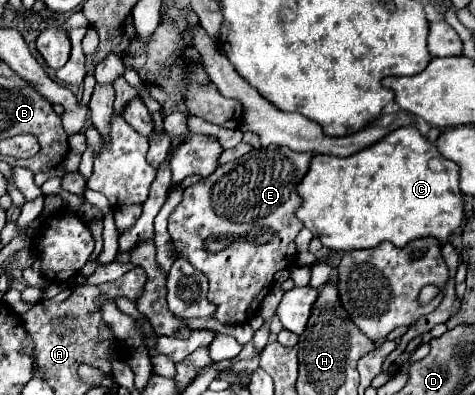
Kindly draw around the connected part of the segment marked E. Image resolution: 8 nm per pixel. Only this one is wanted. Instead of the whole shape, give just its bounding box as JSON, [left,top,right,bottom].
[169,146,309,322]

